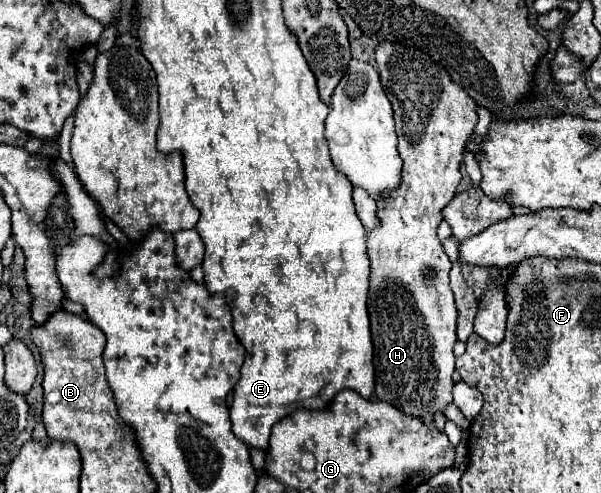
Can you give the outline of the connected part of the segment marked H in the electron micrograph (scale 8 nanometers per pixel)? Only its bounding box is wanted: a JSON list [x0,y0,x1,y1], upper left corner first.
[367,41,477,419]

